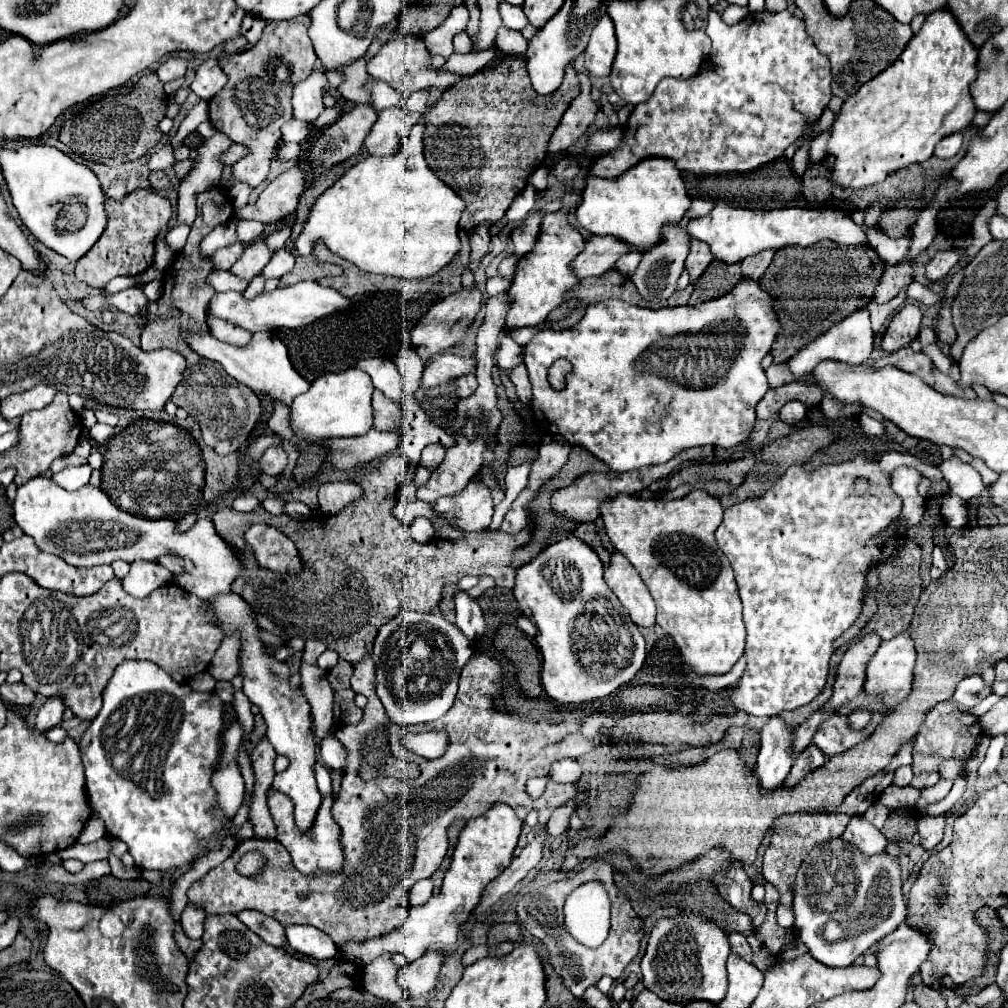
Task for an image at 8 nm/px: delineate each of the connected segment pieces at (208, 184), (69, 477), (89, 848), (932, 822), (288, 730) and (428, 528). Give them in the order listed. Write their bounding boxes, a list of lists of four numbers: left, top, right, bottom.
[[177,132,231,224],[53,464,91,490],[61,836,127,864],[917,816,943,850],[211,594,321,832],[409,518,435,544]]

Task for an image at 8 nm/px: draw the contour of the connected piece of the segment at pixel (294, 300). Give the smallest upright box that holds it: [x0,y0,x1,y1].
[207,282,351,332]

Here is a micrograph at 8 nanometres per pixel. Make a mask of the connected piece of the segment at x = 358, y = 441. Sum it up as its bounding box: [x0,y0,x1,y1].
[323,428,397,470]

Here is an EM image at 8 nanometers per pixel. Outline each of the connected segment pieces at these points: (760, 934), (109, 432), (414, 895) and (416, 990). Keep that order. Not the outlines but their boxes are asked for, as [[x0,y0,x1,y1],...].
[[751,874,795,956],[89,423,113,444],[409,878,433,906],[399,950,447,998]]

